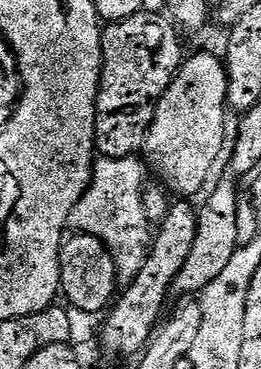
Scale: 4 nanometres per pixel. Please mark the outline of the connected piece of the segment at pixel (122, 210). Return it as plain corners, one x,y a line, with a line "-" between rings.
135,156
96,159
89,185
74,205
68,221
70,229
103,242
114,262
116,283
123,288
130,286
142,268
153,241
151,224
147,220
143,204
145,172
147,174
144,163

